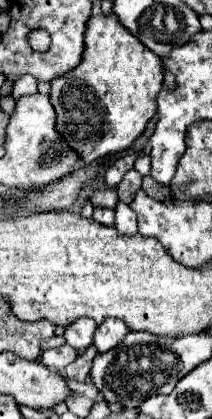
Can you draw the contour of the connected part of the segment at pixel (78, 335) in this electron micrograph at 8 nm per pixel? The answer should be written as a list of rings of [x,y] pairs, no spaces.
[[[78,318],[76,322],[68,324],[66,326],[66,332],[64,332],[64,338],[70,346],[74,346],[76,350],[80,348],[86,348],[92,344],[92,338],[94,338],[94,330],[96,330],[96,322],[90,320],[90,318]]]

